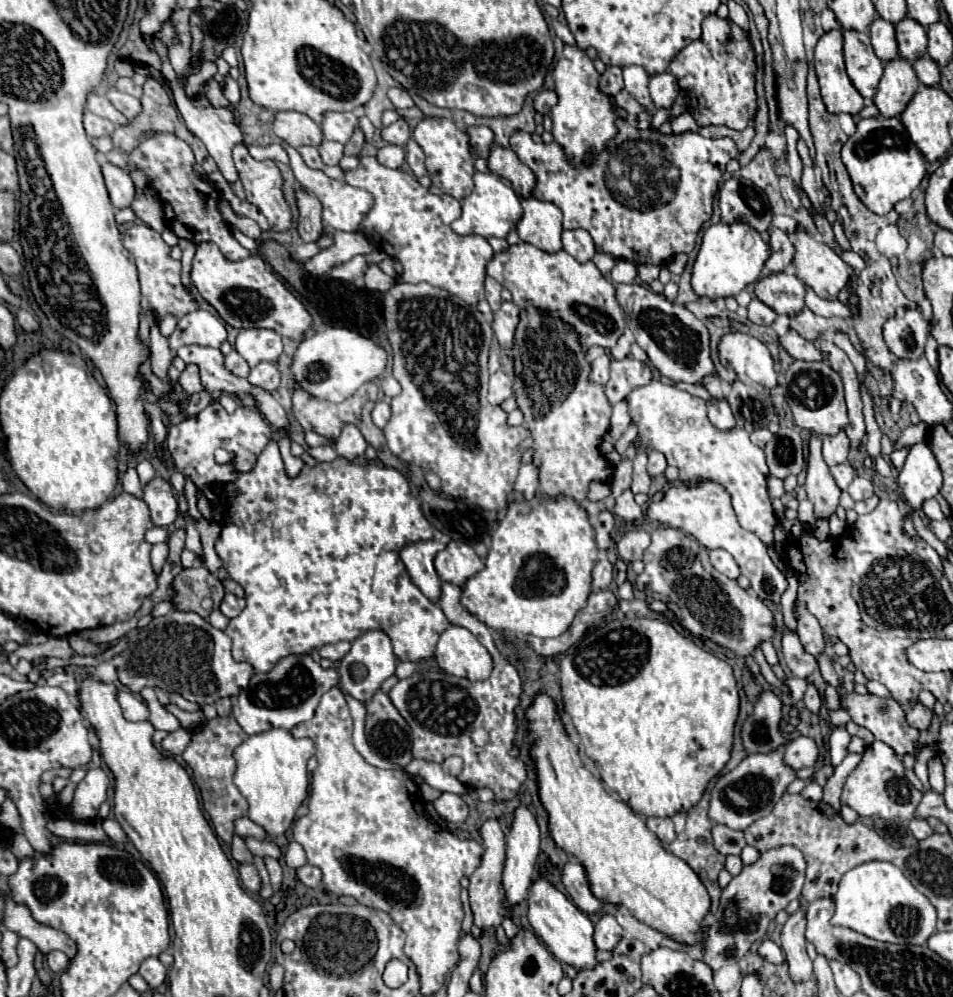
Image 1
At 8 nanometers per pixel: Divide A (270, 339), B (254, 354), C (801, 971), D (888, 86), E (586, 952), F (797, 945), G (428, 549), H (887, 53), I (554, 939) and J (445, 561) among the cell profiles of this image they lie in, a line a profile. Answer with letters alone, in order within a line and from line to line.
A B
C F
D
E I
G
H
J

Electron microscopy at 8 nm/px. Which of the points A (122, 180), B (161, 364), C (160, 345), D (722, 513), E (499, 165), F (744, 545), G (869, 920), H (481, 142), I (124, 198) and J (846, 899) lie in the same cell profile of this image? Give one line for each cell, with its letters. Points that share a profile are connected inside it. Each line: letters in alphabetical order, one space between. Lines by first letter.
A I
B C
D F
E
G J
H

